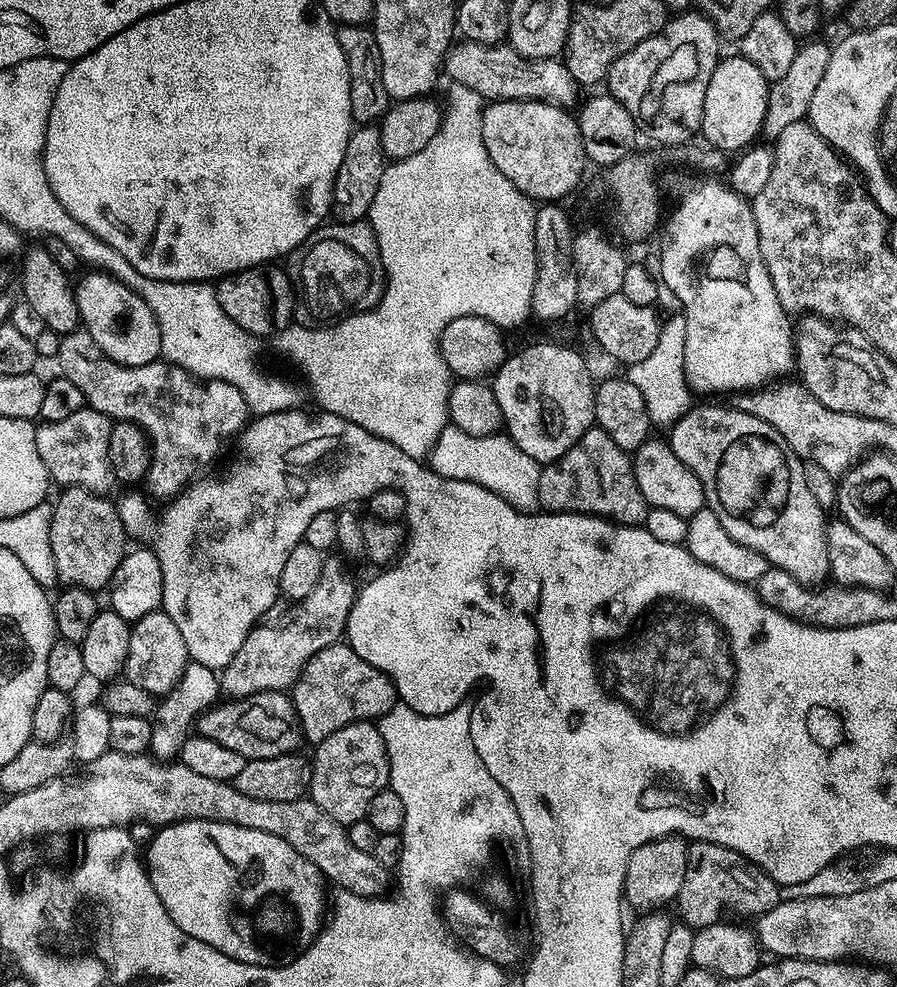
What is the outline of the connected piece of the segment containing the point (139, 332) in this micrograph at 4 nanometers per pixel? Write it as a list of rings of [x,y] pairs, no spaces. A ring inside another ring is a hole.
[[[88,270],[80,281],[75,281],[74,293],[84,330],[91,334],[95,344],[104,350],[112,361],[136,368],[155,364],[161,359],[158,322],[150,306],[146,306],[144,299],[132,288],[128,288],[122,281],[103,270]],[[108,328],[117,328],[120,332],[136,332],[136,340],[128,336],[117,348],[111,348],[108,345]]]

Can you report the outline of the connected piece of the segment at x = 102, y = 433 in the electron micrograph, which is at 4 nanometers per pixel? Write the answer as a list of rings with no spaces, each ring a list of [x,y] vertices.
[[[87,406],[61,420],[41,423],[36,430],[36,441],[49,477],[64,488],[80,487],[99,494],[107,493],[107,488],[114,484],[108,457],[112,425],[113,421],[106,414]]]

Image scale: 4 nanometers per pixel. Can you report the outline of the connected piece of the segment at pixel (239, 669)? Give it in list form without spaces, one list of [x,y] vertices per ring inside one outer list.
[[[343,555],[324,556],[321,578],[317,585],[292,612],[285,624],[257,626],[249,632],[238,654],[222,669],[222,692],[225,697],[253,696],[259,692],[282,692],[291,689],[300,671],[326,646],[337,643],[345,635],[350,610],[358,602],[356,584],[348,573]]]

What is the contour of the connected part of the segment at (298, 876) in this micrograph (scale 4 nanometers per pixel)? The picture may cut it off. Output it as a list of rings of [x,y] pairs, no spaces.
[[[183,820],[177,824],[163,825],[155,833],[151,841],[146,844],[146,871],[158,898],[162,898],[162,906],[174,918],[174,922],[190,938],[198,938],[198,942],[206,942],[206,946],[214,946],[222,954],[234,958],[238,962],[256,964],[259,967],[271,968],[287,964],[293,957],[297,957],[307,946],[312,943],[322,927],[325,919],[324,912],[324,884],[325,877],[321,876],[316,867],[309,862],[294,846],[282,842],[282,838],[274,838],[274,834],[266,834],[266,830],[250,830],[246,826],[234,826],[217,820]]]

